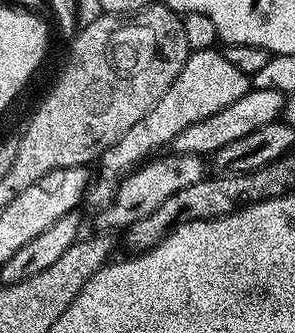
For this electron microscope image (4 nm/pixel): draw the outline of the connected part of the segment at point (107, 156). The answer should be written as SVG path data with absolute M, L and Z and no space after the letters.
M200 48L191 51L186 57L180 74L168 86L168 90L148 110L148 114L136 126L132 126L110 147L102 153L100 165L102 169L96 172L92 183L86 189L85 203L91 204L94 210L108 207L114 200L114 192L123 176L133 172L139 164L151 159L165 146L173 145L176 134L184 130L192 122L200 122L200 118L208 118L208 114L216 114L216 110L224 110L236 98L240 98L251 89L251 77L244 75L221 51L214 48Z

